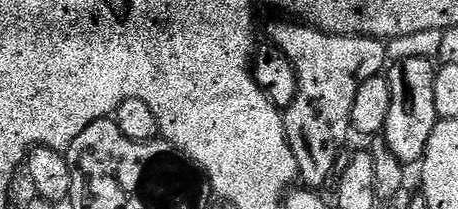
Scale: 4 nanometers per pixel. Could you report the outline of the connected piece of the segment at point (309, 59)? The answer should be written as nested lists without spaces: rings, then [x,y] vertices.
[[[302,22],[287,23],[291,24],[273,25],[270,40],[289,58],[297,74],[297,98],[283,112],[285,138],[293,158],[297,158],[298,179],[304,180],[308,189],[323,190],[332,183],[347,135],[352,135],[351,115],[357,90],[388,67],[387,45],[372,36],[338,36]]]

